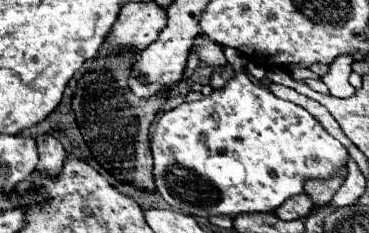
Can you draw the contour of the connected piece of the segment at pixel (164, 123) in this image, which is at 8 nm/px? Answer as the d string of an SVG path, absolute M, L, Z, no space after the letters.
M224 48L228 62L236 68L236 76L222 88L196 102L184 102L168 112L156 124L150 136L154 158L154 182L160 196L174 208L190 216L230 216L274 212L290 196L304 190L306 178L330 178L338 168L346 168L348 152L332 138L312 114L302 106L276 98L266 86L252 82L244 72L244 58L234 48Z

